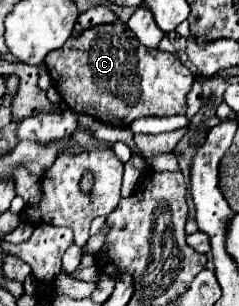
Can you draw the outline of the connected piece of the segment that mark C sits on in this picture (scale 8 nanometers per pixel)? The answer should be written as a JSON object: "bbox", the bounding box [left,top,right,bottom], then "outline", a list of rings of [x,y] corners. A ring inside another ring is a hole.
{"bbox":[44,22,194,126],"outline":[[[120,22],[88,28],[86,32],[82,32],[82,36],[70,38],[60,52],[50,52],[44,62],[58,94],[72,112],[88,114],[100,122],[114,126],[128,126],[132,120],[142,116],[186,114],[186,96],[194,82],[194,74],[176,58],[176,54],[140,44],[136,34]]]}

